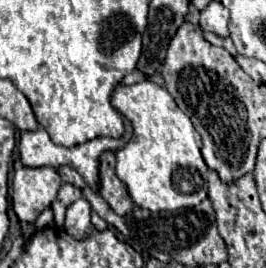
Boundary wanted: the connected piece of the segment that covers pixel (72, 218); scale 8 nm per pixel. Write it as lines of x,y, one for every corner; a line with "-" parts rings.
84,197
78,199
76,203
72,203
72,205
66,209
66,223
64,223
64,229
68,231
70,237
76,237
76,239
90,237
90,233
92,233
90,205
88,205
88,201
86,201

